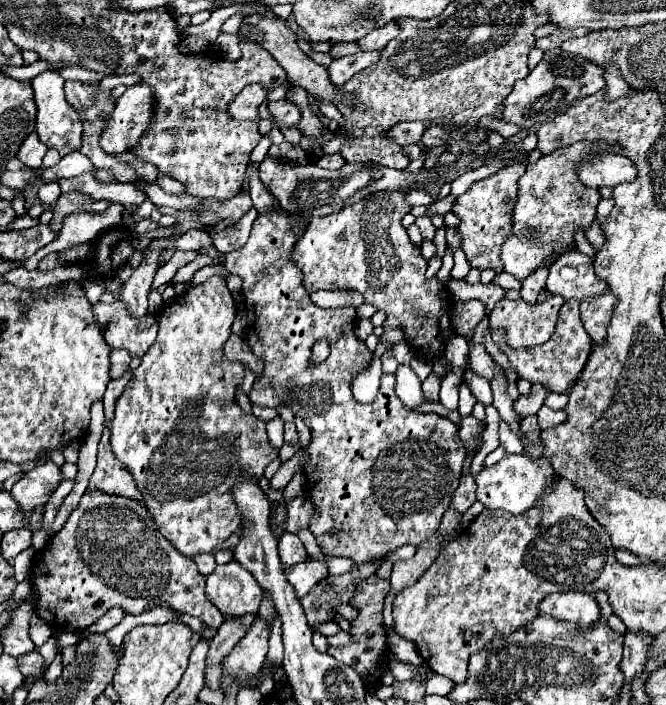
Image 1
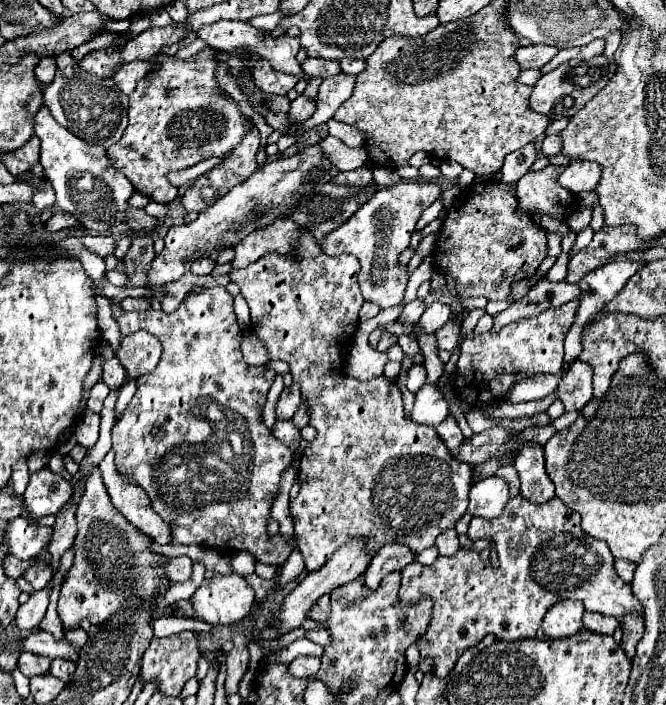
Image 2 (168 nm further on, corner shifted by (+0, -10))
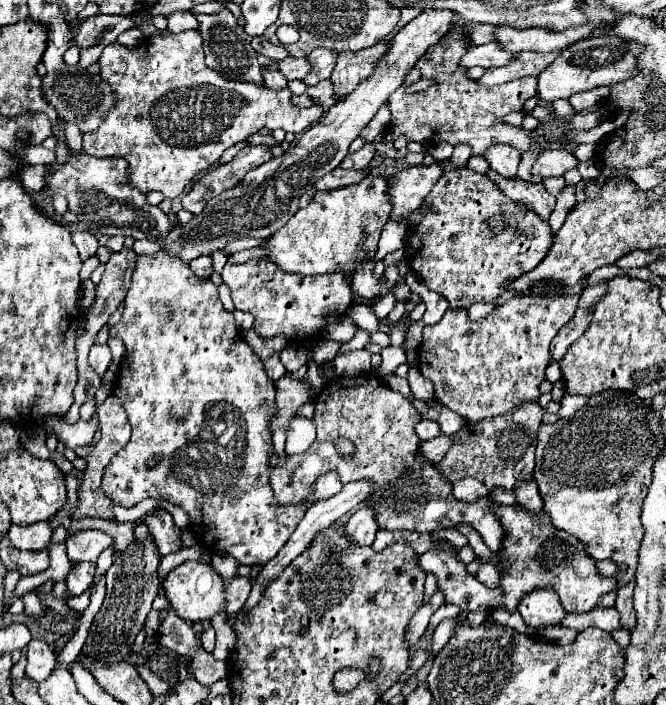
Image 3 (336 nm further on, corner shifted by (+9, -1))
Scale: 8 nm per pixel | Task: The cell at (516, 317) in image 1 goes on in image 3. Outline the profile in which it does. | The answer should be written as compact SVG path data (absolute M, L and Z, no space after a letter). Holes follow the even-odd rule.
M515 295L507 303L493 309L479 321L471 321L467 309L447 309L443 319L435 325L423 329L423 341L417 349L419 371L435 387L435 401L447 409L459 413L465 421L481 421L485 417L503 415L513 411L521 403L539 399L539 385L545 379L545 369L549 365L549 345L559 329L575 315L577 295L561 297L535 297L535 295Z

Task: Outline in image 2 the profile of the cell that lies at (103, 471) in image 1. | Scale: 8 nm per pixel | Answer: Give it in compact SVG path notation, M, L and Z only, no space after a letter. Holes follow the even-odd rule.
M106 460L98 466L104 478L106 490L112 498L112 504L144 534L154 538L158 544L170 542L168 524L150 508L150 500L142 488L126 482L114 464L106 464Z

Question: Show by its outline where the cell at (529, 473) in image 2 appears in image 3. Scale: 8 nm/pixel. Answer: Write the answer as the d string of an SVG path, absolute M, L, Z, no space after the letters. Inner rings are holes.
M519 481L519 485L515 487L515 497L529 513L539 513L543 509L543 499L537 491L535 481Z

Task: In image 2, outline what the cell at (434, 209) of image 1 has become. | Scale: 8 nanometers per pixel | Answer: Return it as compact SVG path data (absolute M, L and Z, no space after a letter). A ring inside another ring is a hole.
M428 234L428 236L424 236L424 238L420 240L416 252L414 252L410 262L407 264L408 276L419 266L424 256L428 256L428 254L434 252L434 248L436 248L436 234Z

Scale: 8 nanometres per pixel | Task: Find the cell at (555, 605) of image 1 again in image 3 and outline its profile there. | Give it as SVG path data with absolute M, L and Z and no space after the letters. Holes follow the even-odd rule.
M535 589L527 593L527 597L521 597L517 611L529 627L557 625L565 617L559 595L553 589Z

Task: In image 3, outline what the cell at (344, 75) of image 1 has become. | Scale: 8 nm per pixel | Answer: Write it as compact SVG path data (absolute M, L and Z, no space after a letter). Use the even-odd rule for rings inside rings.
M198 30L153 35L143 39L135 49L113 43L103 49L97 63L101 67L101 79L107 81L115 93L115 109L107 113L95 133L83 135L83 153L91 157L127 159L131 167L131 183L143 193L161 191L167 199L179 197L193 183L196 175L219 160L225 149L249 139L259 129L283 129L297 135L317 123L323 115L323 107L319 105L309 108L294 106L291 102L292 93L287 87L273 91L249 81L227 81L219 73L211 71L205 65L203 39Z

